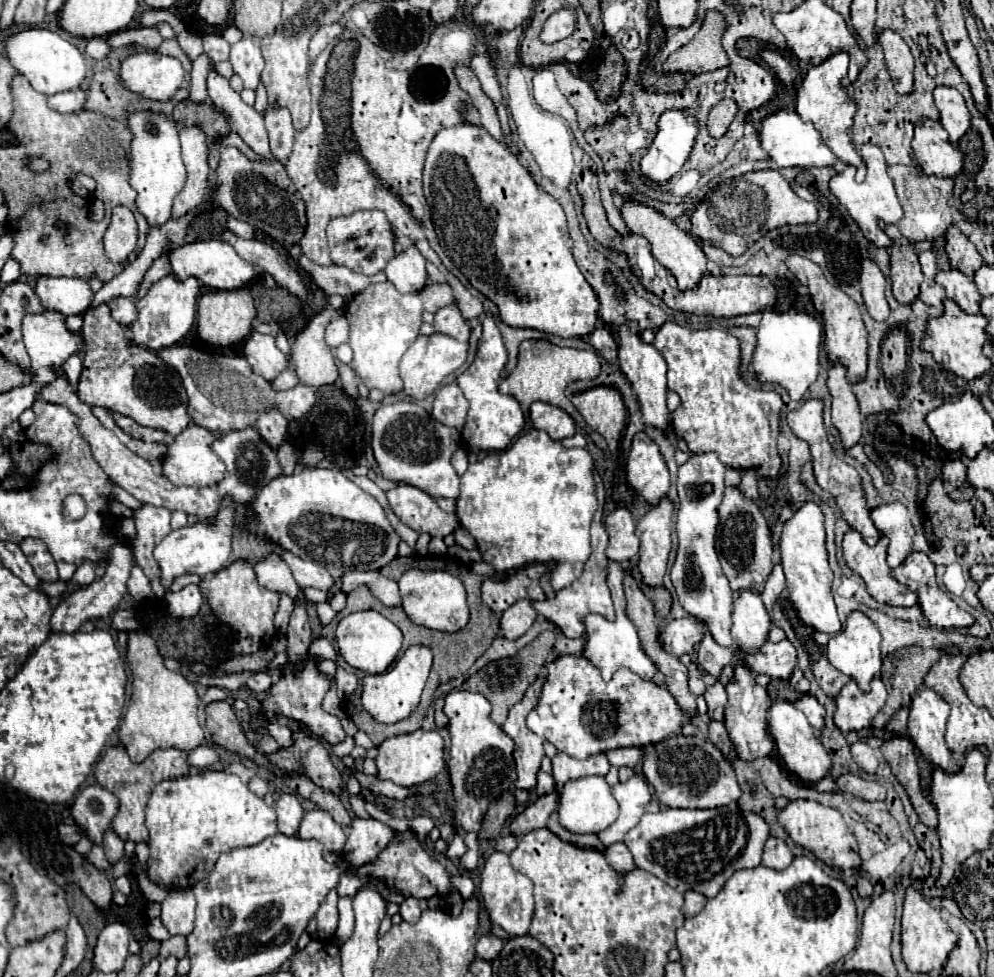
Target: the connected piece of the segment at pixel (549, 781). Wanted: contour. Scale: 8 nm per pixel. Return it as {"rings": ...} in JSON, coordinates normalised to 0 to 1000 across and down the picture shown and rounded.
{"rings":[[[543,789],[543,791],[541,791],[541,803],[539,803],[539,810],[541,810],[541,814],[553,812],[555,808],[557,808],[557,797],[555,797],[555,793],[551,793],[551,791]]]}

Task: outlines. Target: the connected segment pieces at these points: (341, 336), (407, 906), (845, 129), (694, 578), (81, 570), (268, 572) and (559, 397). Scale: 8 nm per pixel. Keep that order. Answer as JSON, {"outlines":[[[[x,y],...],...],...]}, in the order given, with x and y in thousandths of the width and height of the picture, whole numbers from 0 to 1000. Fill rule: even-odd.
{"outlines":[[[[340,324],[328,337],[328,351],[336,357],[348,349],[350,349],[350,329],[346,324]]],[[[410,918],[410,920],[406,920],[406,922],[402,924],[402,937],[404,937],[404,941],[406,941],[406,943],[410,943],[410,945],[416,945],[416,943],[421,943],[421,939],[423,939],[421,920],[416,920],[416,918]]],[[[841,54],[811,75],[811,79],[801,95],[801,116],[807,120],[807,124],[817,126],[821,130],[821,134],[825,134],[825,138],[827,138],[829,146],[835,150],[835,155],[851,169],[861,171],[861,175],[867,181],[867,177],[871,175],[871,169],[867,169],[867,161],[863,161],[863,155],[855,144],[855,128],[857,128],[857,122],[861,116],[861,107],[851,97],[851,91],[847,89],[849,60],[853,60],[851,54]]],[[[720,464],[698,466],[692,470],[682,484],[682,509],[684,521],[680,525],[680,546],[682,546],[682,566],[674,584],[674,593],[680,605],[680,611],[686,623],[704,634],[718,656],[726,662],[736,662],[738,656],[734,652],[734,619],[738,615],[738,607],[732,599],[732,593],[726,586],[718,552],[722,539],[722,517],[726,515],[728,505],[728,482],[730,478],[722,472]]],[[[85,574],[82,578],[78,578],[78,582],[76,582],[74,591],[72,591],[72,597],[78,597],[80,601],[87,601],[95,593],[97,593],[97,589],[95,589],[95,576],[93,574]]],[[[272,566],[266,574],[256,578],[256,586],[260,597],[272,605],[288,607],[294,613],[302,609],[300,597],[294,593],[292,582],[288,582],[288,576],[278,566]]],[[[531,347],[531,349],[525,349],[523,353],[523,361],[521,361],[521,374],[519,378],[509,386],[505,388],[503,392],[503,400],[509,402],[509,404],[515,404],[528,425],[528,437],[527,441],[536,439],[535,431],[532,425],[532,418],[537,410],[545,410],[545,412],[553,412],[557,417],[563,417],[567,419],[579,433],[584,439],[588,439],[592,445],[596,445],[598,441],[586,431],[586,425],[577,419],[577,415],[569,406],[567,406],[567,398],[575,392],[575,390],[592,390],[592,388],[598,388],[604,384],[604,369],[602,369],[602,363],[596,361],[596,359],[581,359],[581,357],[571,357],[571,355],[561,355],[561,353],[555,353],[553,349],[539,349],[539,347]]]]}

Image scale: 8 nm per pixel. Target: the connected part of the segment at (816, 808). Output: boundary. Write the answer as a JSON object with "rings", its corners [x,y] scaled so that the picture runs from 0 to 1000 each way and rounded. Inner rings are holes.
{"rings":[[[803,818],[803,820],[795,820],[789,828],[783,830],[783,842],[793,851],[795,859],[817,871],[825,881],[829,881],[835,887],[841,889],[861,889],[865,885],[865,875],[863,875],[863,865],[861,859],[857,855],[857,851],[853,849],[853,844],[849,842],[847,834],[841,828],[829,826],[821,820],[811,820],[811,818]]]}

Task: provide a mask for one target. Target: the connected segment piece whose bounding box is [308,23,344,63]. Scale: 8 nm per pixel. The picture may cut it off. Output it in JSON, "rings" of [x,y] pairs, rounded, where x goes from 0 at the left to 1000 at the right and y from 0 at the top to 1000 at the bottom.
{"rings":[[[334,24],[334,26],[326,26],[322,28],[316,36],[314,36],[314,42],[312,42],[312,52],[310,52],[310,58],[312,58],[312,64],[316,64],[316,60],[324,54],[324,50],[336,42],[338,38],[342,38],[346,32],[346,28],[342,24]]]}

